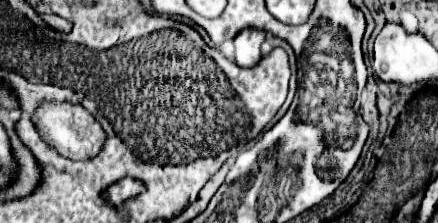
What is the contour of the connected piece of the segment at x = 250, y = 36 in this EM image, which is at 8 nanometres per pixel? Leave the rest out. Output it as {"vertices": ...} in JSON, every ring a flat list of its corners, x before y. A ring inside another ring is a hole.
{"vertices":[[244,28,244,32,238,32,234,42,234,54,236,54,236,64,250,68,260,60,260,44,264,42,266,32,260,32,256,28]]}

